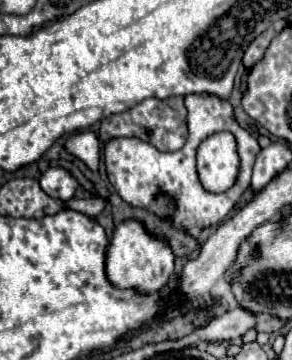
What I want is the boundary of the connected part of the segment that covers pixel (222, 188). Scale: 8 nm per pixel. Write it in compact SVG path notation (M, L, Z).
M230 132L210 136L198 148L198 174L204 188L210 192L226 192L236 180L240 158L236 156L236 142Z

